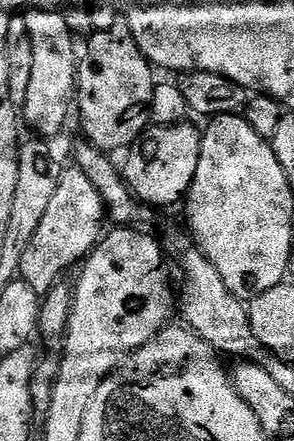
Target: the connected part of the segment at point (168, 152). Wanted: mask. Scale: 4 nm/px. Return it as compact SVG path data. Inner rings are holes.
M189 123L150 126L142 132L141 137L128 149L127 155L129 157L126 158L125 164L123 163L125 185L132 190L137 199L142 200L154 209L160 210L160 208L167 207L168 204L178 203L177 205L180 205L195 178L195 170L199 170L202 129Z

